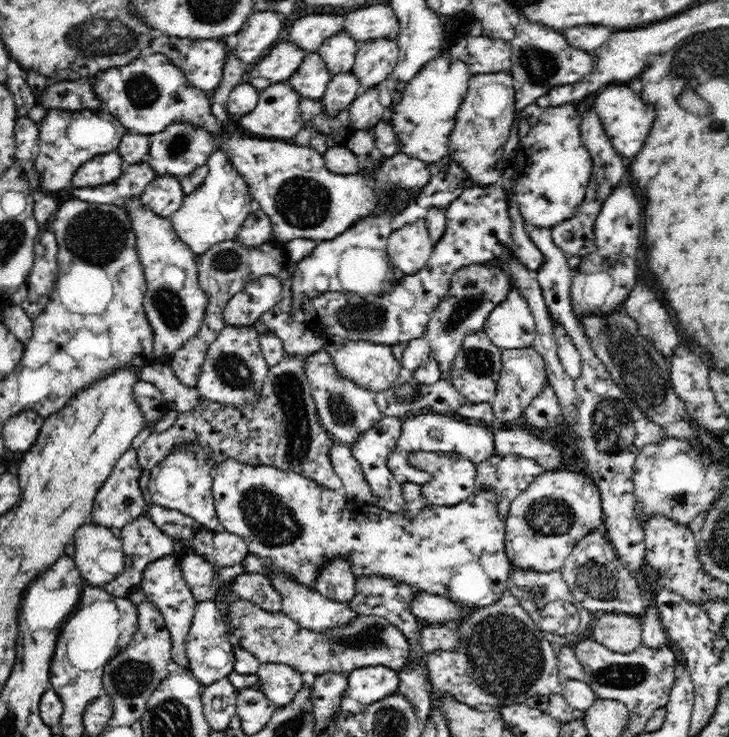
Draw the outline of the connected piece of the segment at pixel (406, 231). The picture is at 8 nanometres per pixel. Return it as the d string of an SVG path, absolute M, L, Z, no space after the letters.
M417 219L393 230L387 241L390 264L400 268L404 275L416 274L424 268L435 245L425 219Z

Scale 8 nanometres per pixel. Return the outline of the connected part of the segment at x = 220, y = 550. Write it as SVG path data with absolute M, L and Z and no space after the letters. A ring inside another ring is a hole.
M220 530L214 533L215 566L230 567L241 564L248 552L248 545L236 533Z

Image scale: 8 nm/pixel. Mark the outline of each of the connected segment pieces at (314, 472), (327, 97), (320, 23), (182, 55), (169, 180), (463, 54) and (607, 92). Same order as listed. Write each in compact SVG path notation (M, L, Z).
M286 355L280 362L272 363L271 370L264 379L262 396L254 404L244 404L240 408L224 406L206 398L194 410L179 413L175 424L166 432L152 433L137 449L137 461L143 470L153 469L174 447L178 445L198 444L208 448L208 453L214 457L214 466L228 459L234 459L250 466L273 466L280 470L292 471L296 474L311 478L332 490L342 491L343 482L335 473L328 451L330 445L337 443L332 436L322 427L316 405L306 377L306 358Z
M352 71L333 75L326 86L323 98L320 99L324 113L334 116L348 109L361 90L360 81Z
M305 14L292 24L286 39L303 51L313 53L324 40L342 31L342 26L344 15Z
M163 35L153 39L151 44L152 48L149 48L146 52L160 53L168 57L174 66L182 70L189 84L193 87L208 92L208 90L214 90L220 84L225 55L228 54L224 41L220 39L192 40Z
M157 176L145 186L139 199L150 211L161 217L171 217L183 202L184 194L180 181L173 176Z
M470 34L462 36L452 50L446 50L454 58L465 62L472 75L496 72L510 75L512 46L502 39Z
M612 84L602 88L596 93L593 104L596 116L600 117L601 125L613 148L625 159L638 154L656 116L656 110L642 100L641 94L636 94L628 86L628 84Z

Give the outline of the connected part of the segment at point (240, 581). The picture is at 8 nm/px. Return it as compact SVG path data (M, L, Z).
M240 574L235 581L231 582L229 591L268 612L282 611L280 593L273 588L270 579L262 574Z

